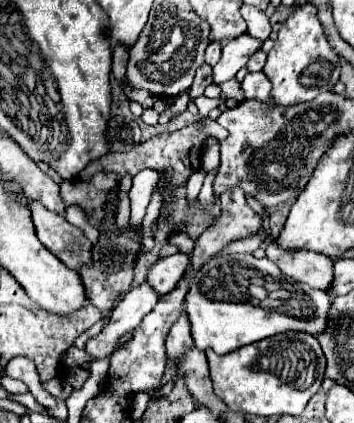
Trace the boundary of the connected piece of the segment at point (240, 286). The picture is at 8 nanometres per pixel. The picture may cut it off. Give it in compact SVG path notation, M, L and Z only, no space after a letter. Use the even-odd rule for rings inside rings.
M227 254L211 258L193 276L185 296L185 314L191 324L193 344L201 352L211 348L217 354L229 354L245 344L285 330L319 334L325 328L329 302L323 290L295 282L267 258L259 260L253 254Z

